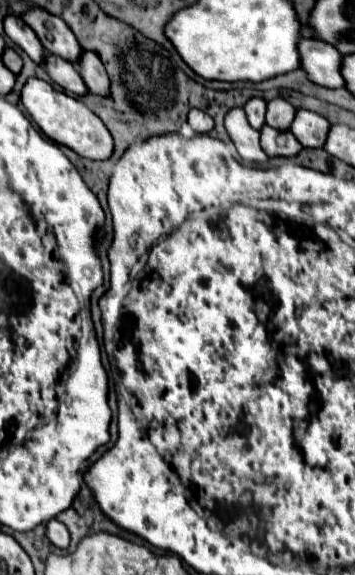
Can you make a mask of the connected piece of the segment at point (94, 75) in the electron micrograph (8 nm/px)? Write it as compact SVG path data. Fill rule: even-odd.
M83 51L77 65L79 65L81 77L91 93L97 93L97 95L109 93L109 77L103 69L101 59L93 51Z

